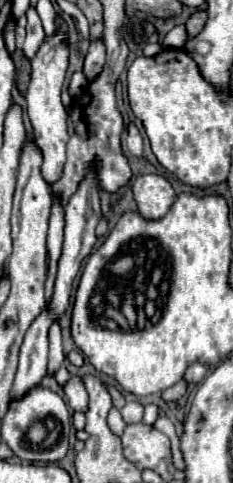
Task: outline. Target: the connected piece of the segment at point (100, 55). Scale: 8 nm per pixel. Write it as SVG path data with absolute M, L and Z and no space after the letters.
M94 39L88 47L88 53L86 53L86 59L84 59L84 75L86 79L94 79L102 67L106 63L106 47L104 47L104 41L102 39Z

